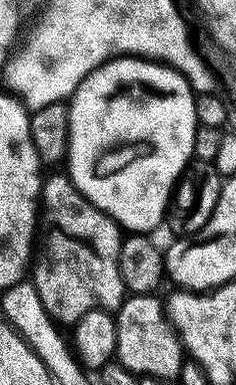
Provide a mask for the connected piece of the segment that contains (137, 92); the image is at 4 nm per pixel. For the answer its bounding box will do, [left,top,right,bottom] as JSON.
[66,57,197,233]

